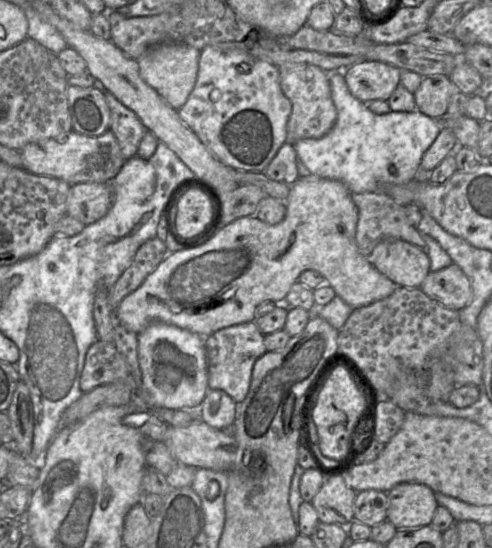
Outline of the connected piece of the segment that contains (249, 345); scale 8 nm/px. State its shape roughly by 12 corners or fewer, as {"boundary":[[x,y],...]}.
{"boundary":[[255,322],[204,337],[209,388],[236,403],[267,352]]}

